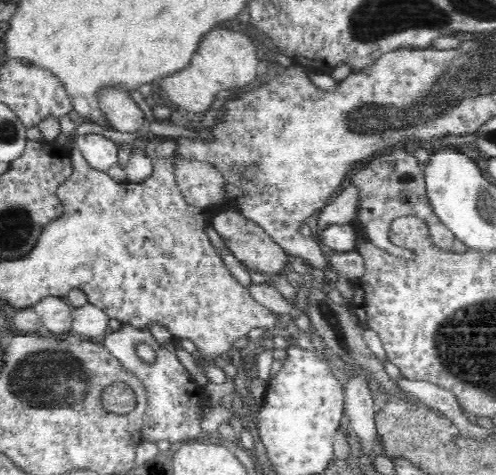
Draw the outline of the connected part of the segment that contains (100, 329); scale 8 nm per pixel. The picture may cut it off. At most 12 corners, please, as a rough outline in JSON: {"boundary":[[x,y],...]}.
{"boundary":[[87,303],[73,307],[71,334],[84,338],[109,330],[109,315]]}

